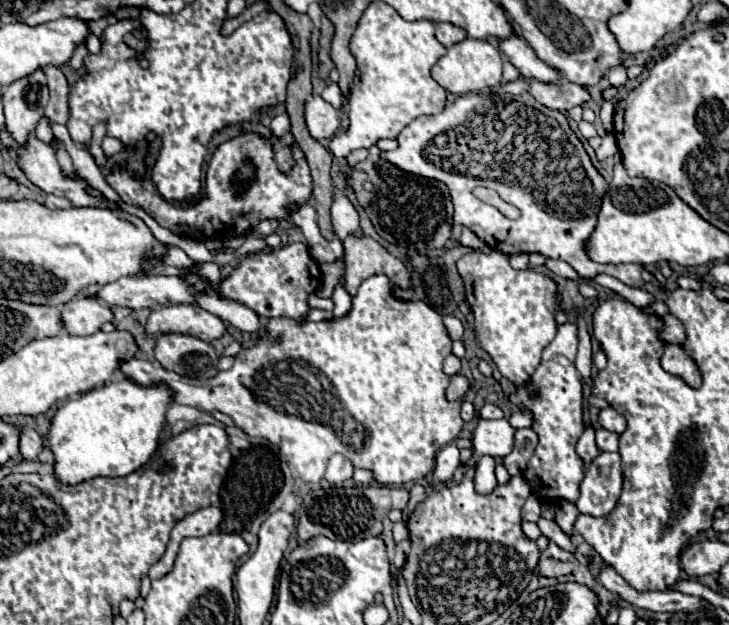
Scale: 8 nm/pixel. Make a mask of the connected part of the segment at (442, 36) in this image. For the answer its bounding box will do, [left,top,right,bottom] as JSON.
[436,23,466,47]

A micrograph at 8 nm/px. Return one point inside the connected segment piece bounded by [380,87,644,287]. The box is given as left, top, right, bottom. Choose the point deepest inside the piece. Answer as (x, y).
(513, 138)

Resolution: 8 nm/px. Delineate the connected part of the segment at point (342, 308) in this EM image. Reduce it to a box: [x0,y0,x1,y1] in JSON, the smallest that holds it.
[332,283,352,319]

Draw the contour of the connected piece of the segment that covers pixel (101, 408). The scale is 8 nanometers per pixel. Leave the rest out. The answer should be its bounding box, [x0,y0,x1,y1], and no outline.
[48,379,172,485]

